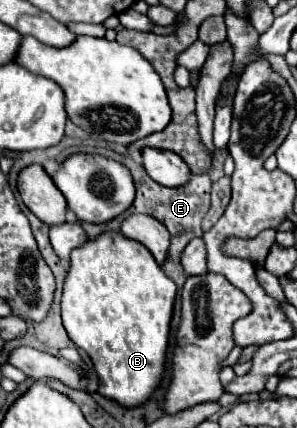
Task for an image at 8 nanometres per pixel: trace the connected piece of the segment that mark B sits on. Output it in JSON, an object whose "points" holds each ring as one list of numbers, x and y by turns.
{"points":[[105,232,97,240,89,240,81,248,71,252,71,268,65,278,61,296,61,316,69,338,77,348,83,348,93,362,99,378,99,394,115,400,123,408,145,404,153,392,161,386,165,376,165,360,171,332,173,304,177,286,165,276,151,252,123,234]]}

